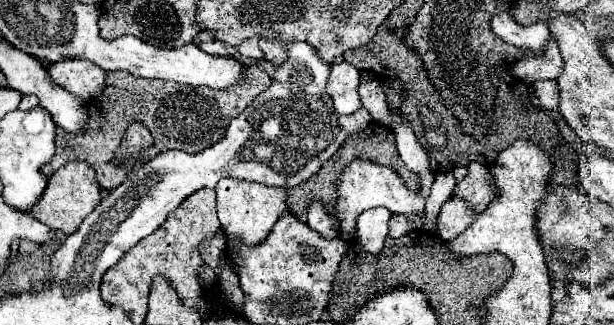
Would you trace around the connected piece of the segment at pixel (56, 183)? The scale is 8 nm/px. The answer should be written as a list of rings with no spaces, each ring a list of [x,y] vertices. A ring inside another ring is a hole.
[[[66,162],[50,176],[44,194],[34,204],[31,213],[34,218],[62,230],[68,236],[98,206],[98,202],[100,202],[100,186],[94,176],[94,170],[86,162]]]

